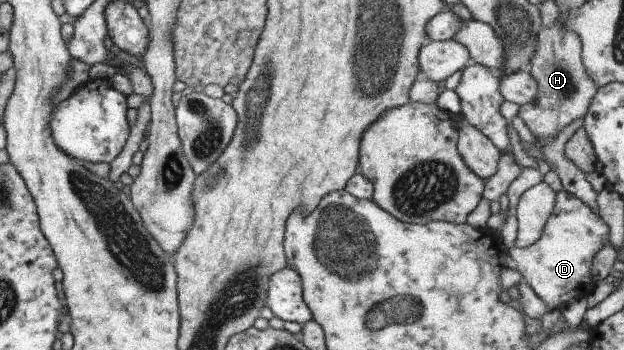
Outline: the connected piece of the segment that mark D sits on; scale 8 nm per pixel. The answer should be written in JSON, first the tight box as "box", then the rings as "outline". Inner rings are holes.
{"box":[505,191,608,310],"outline":[[[561,191],[555,195],[553,210],[545,221],[539,240],[527,248],[519,249],[515,246],[508,248],[505,258],[506,268],[519,270],[521,278],[550,310],[560,309],[570,300],[586,297],[594,289],[595,282],[589,274],[591,272],[591,262],[593,262],[595,252],[602,248],[607,238],[608,226],[595,214],[595,211],[577,200],[573,195]]]}

